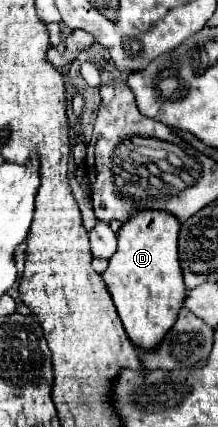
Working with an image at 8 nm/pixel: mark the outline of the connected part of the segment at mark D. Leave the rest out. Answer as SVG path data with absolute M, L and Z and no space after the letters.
M140 210L116 232L118 248L102 272L124 330L138 346L156 346L176 322L186 286L178 264L180 222L166 210Z

